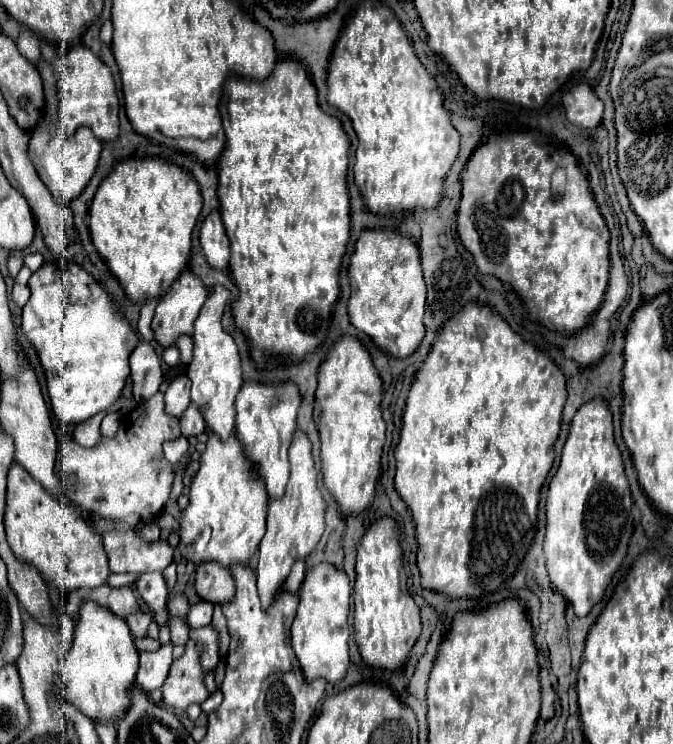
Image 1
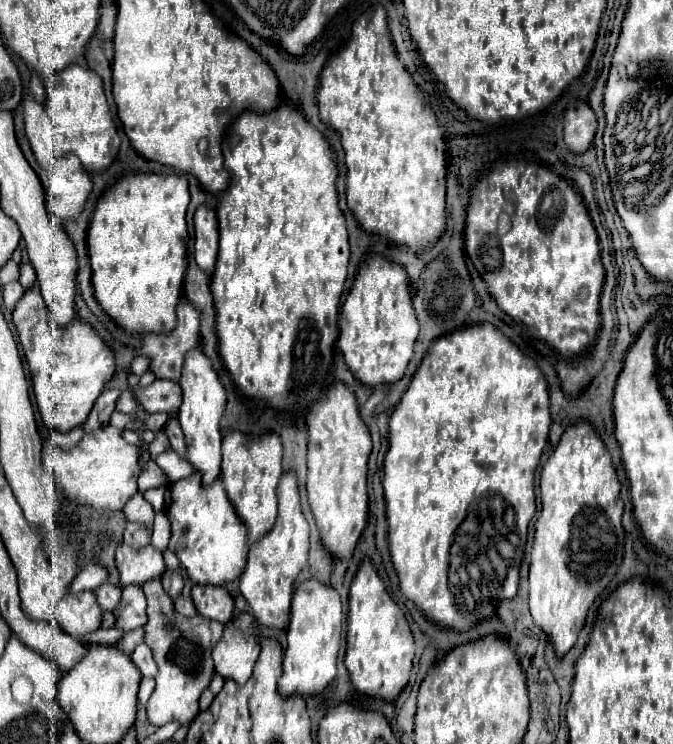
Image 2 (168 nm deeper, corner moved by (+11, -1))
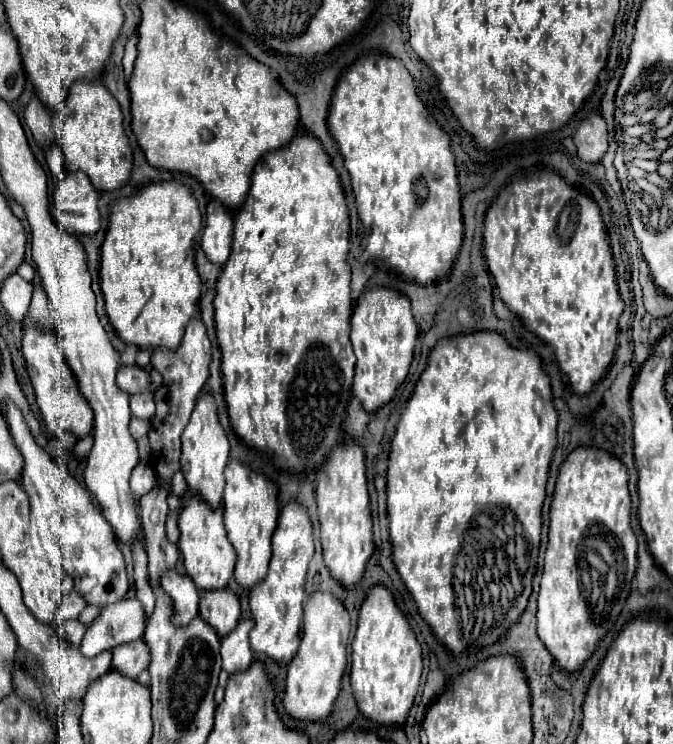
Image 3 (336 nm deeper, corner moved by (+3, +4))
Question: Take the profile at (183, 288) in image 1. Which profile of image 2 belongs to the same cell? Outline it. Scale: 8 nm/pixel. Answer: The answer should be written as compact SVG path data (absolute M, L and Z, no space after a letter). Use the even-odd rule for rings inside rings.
M186 300L180 302L176 316L178 326L172 334L148 334L142 342L142 354L150 360L150 372L154 372L156 378L166 378L172 382L180 380L186 352L196 348L200 342L198 314L194 306Z

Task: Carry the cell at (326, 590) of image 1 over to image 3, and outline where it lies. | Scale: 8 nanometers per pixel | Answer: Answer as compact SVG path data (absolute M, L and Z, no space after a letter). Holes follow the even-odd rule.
M316 591L314 595L308 597L308 601L304 603L304 633L302 633L302 641L298 647L298 653L294 655L294 659L288 665L288 679L286 679L286 689L284 689L284 697L282 697L282 705L286 709L286 713L294 719L326 719L332 711L332 705L340 693L340 681L348 663L348 639L350 639L350 615L346 611L346 607L330 593L322 593Z

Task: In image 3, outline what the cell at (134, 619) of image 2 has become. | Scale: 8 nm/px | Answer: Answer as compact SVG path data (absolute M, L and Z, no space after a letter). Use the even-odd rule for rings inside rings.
M126 597L102 609L102 613L88 627L80 649L84 655L92 657L120 643L142 639L144 631L146 631L146 613L142 603L134 597Z

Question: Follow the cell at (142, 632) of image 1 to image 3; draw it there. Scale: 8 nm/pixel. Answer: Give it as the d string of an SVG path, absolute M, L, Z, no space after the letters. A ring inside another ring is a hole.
M4 401L4 417L8 421L12 441L24 459L20 475L22 487L30 497L30 517L32 523L36 523L44 551L50 555L52 563L62 565L64 571L74 577L74 589L88 603L106 607L120 601L128 591L128 575L112 527L102 517L100 509L92 505L88 491L68 473L65 466L60 467L36 443L24 413L12 401Z

